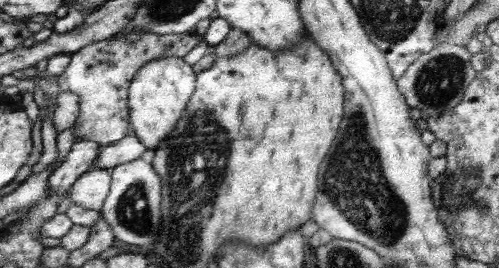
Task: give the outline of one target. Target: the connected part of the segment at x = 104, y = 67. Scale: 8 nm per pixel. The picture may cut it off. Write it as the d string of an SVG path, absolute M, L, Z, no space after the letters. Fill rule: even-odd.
M131 31L125 36L113 35L111 38L103 41L95 41L77 52L70 53L70 63L65 72L57 78L61 90L79 95L79 119L75 121L69 129L73 131L74 141L77 142L95 142L99 150L107 148L109 144L115 144L127 136L130 130L129 108L127 108L128 88L131 80L134 79L139 69L147 64L149 60L163 58L164 56L184 57L191 52L197 44L202 41L202 35L195 31L185 34L157 34L149 31Z

